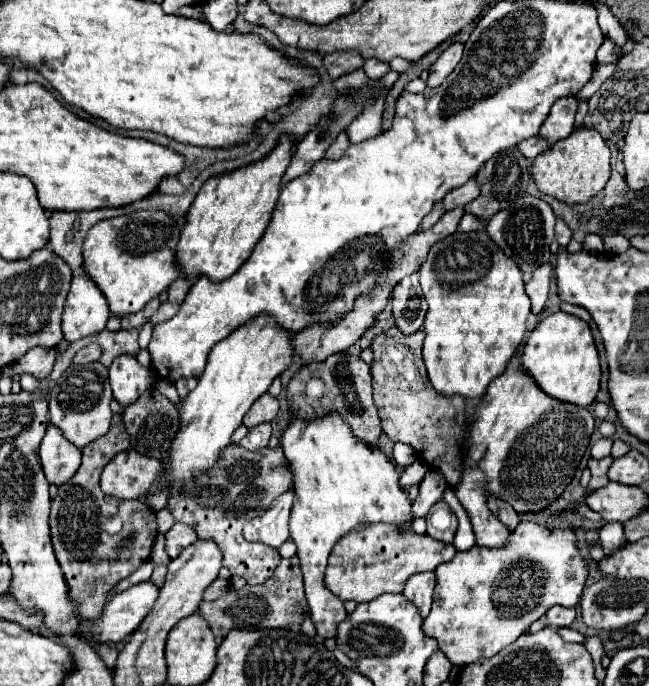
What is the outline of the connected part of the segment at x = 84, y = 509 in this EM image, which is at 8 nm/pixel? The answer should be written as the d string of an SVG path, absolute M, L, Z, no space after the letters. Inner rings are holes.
M119 418L119 424L113 422L113 426L109 428L109 432L105 436L101 436L99 440L87 444L87 448L83 448L83 462L79 466L79 470L75 472L75 476L61 484L59 486L59 492L57 496L53 498L51 502L51 518L49 518L49 526L51 526L51 540L53 540L53 550L55 550L55 556L57 556L57 562L61 564L63 568L63 574L67 578L67 584L71 588L71 594L75 594L75 602L79 604L79 612L83 618L87 618L89 622L95 622L101 612L103 612L103 600L107 596L107 592L123 578L127 578L129 574L133 574L141 562L145 562L151 554L151 546L155 542L155 536L157 536L157 522L155 522L155 514L153 512L147 512L145 504L143 502L125 502L125 500L117 500L117 498L111 498L107 494L101 492L99 488L99 476L105 468L105 464L121 450L127 450L129 448L129 434ZM119 516L123 520L123 530L117 532L117 534L111 534L107 532L107 522L111 518ZM127 534L133 534L133 544L127 548L127 550L115 550L119 546L119 542L127 536Z

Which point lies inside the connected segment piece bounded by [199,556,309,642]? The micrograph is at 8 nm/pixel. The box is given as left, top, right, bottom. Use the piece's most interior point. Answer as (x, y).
(279, 603)

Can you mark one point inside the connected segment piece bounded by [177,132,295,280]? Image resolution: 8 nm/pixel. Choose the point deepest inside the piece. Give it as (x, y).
(230, 215)

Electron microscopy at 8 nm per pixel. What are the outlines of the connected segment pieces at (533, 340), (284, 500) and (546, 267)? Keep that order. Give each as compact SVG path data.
M555 312L543 318L523 346L521 364L527 372L531 372L535 382L557 400L587 408L593 404L599 392L601 364L595 338L591 334L589 324L577 316Z
M287 490L283 496L279 496L279 500L275 500L275 504L271 504L271 508L263 516L257 516L245 524L243 528L245 538L249 542L261 542L271 548L279 548L289 538L287 518L293 500L295 500L293 490Z
M543 264L541 268L537 268L533 272L533 278L527 282L527 294L531 298L531 312L537 316L547 302L547 294L549 294L549 284L551 284L551 276L553 276L553 266L551 264Z

